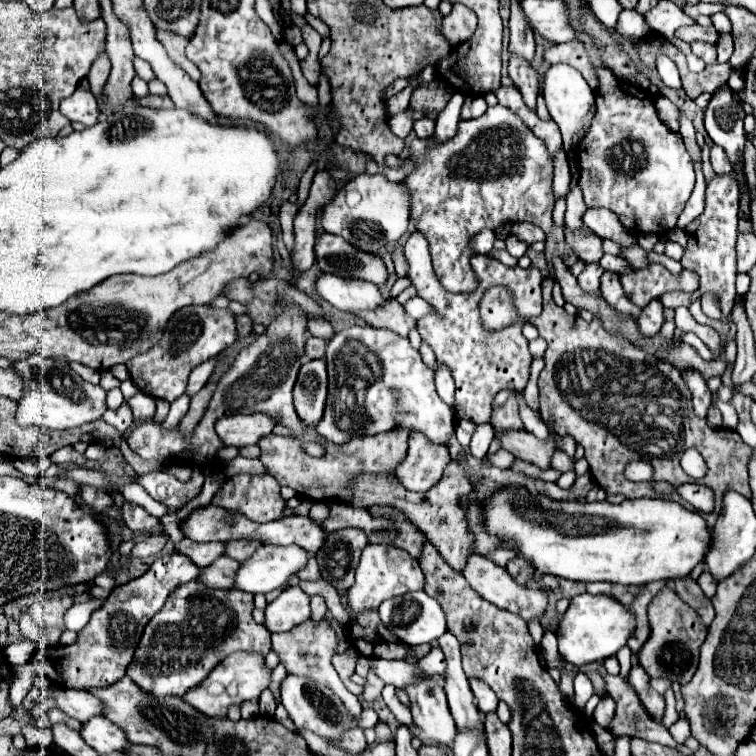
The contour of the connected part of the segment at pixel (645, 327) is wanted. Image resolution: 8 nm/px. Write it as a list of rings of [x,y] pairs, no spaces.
[[[652,300],[640,314],[638,318],[638,324],[640,324],[640,332],[644,336],[654,336],[662,324],[664,324],[664,306],[660,300]]]

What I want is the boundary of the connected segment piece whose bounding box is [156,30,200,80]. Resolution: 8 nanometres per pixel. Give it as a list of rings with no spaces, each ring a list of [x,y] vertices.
[[[156,30],[156,34],[158,34],[158,40],[164,44],[168,56],[170,56],[176,64],[180,64],[182,70],[186,70],[192,80],[198,80],[198,78],[200,78],[200,70],[198,70],[198,68],[186,58],[186,54],[184,54],[184,48],[186,48],[186,44],[188,44],[188,38],[182,38],[182,36],[172,34],[172,32],[166,32],[166,30]]]

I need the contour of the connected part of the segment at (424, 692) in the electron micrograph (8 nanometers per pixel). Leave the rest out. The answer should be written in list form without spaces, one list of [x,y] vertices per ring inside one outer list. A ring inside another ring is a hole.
[[[434,678],[414,682],[414,686],[406,686],[406,694],[410,698],[412,718],[420,730],[434,742],[450,746],[456,736],[456,726],[440,682],[434,682]]]

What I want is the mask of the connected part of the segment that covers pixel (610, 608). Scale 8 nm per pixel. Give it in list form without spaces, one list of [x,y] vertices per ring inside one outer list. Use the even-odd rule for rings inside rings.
[[[588,592],[578,594],[576,598],[572,598],[570,608],[566,610],[558,626],[560,654],[576,666],[606,660],[626,646],[628,638],[634,634],[634,628],[636,628],[634,614],[630,612],[628,606],[620,604],[614,596],[608,596],[608,594],[592,596]]]

